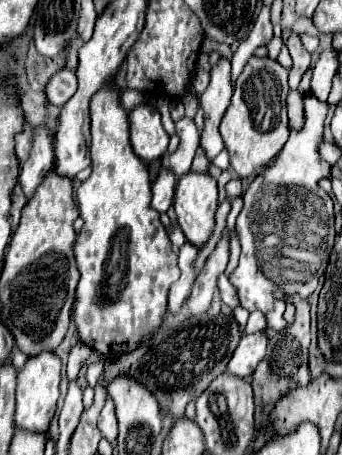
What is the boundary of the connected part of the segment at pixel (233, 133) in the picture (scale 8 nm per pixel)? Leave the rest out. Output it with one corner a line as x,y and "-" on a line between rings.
251,56
235,82
231,106
225,112
219,126
225,150
229,152
231,158
231,168
239,178
247,178
259,172
261,168
269,166
285,146
289,136
285,108
287,94
289,94
287,70
277,60

